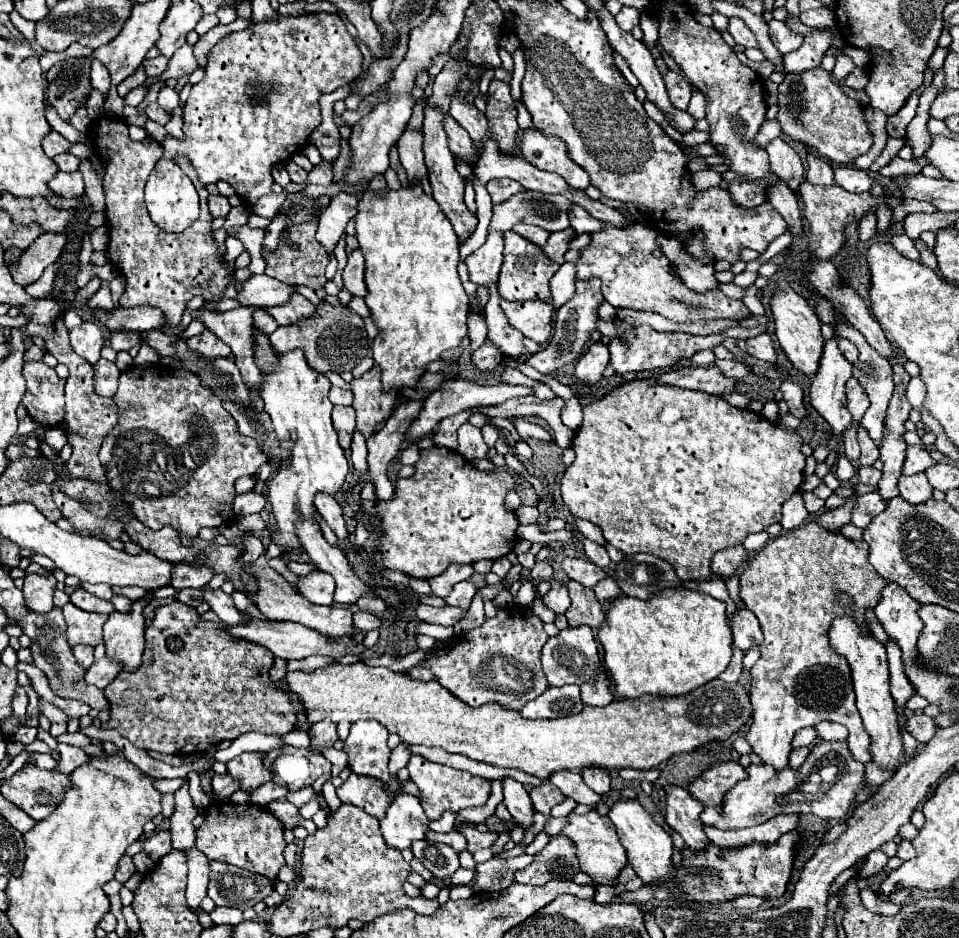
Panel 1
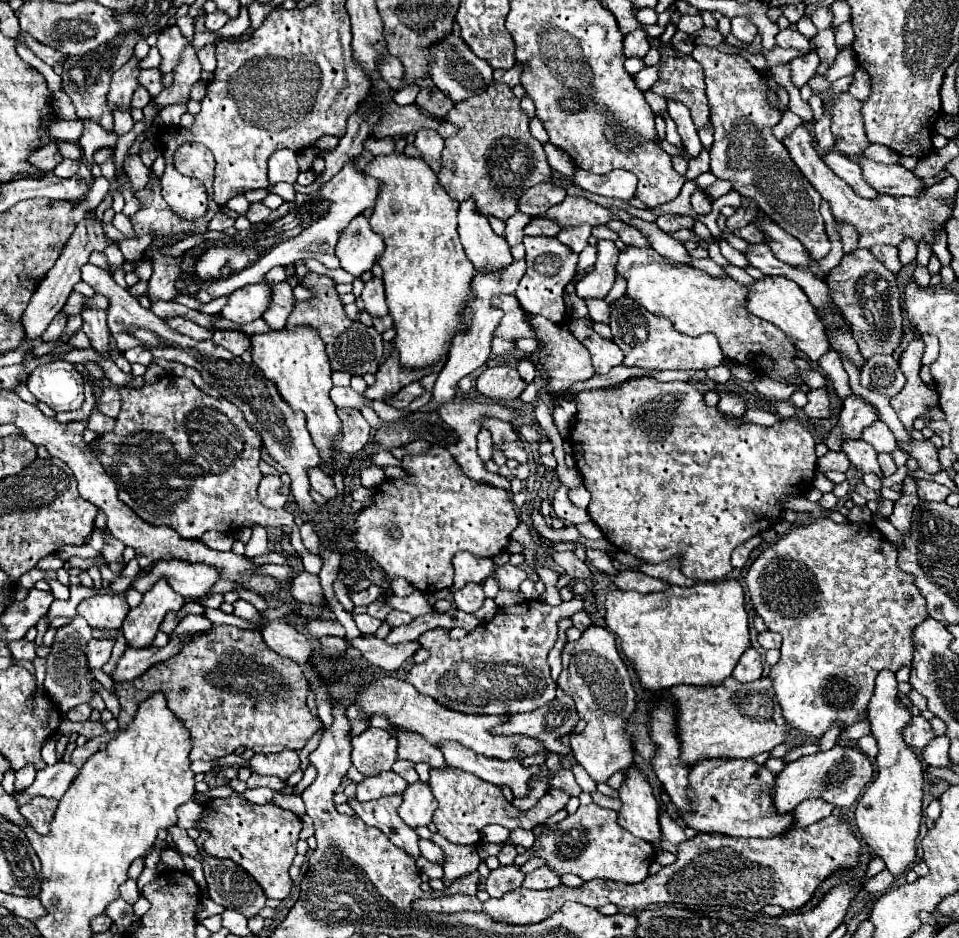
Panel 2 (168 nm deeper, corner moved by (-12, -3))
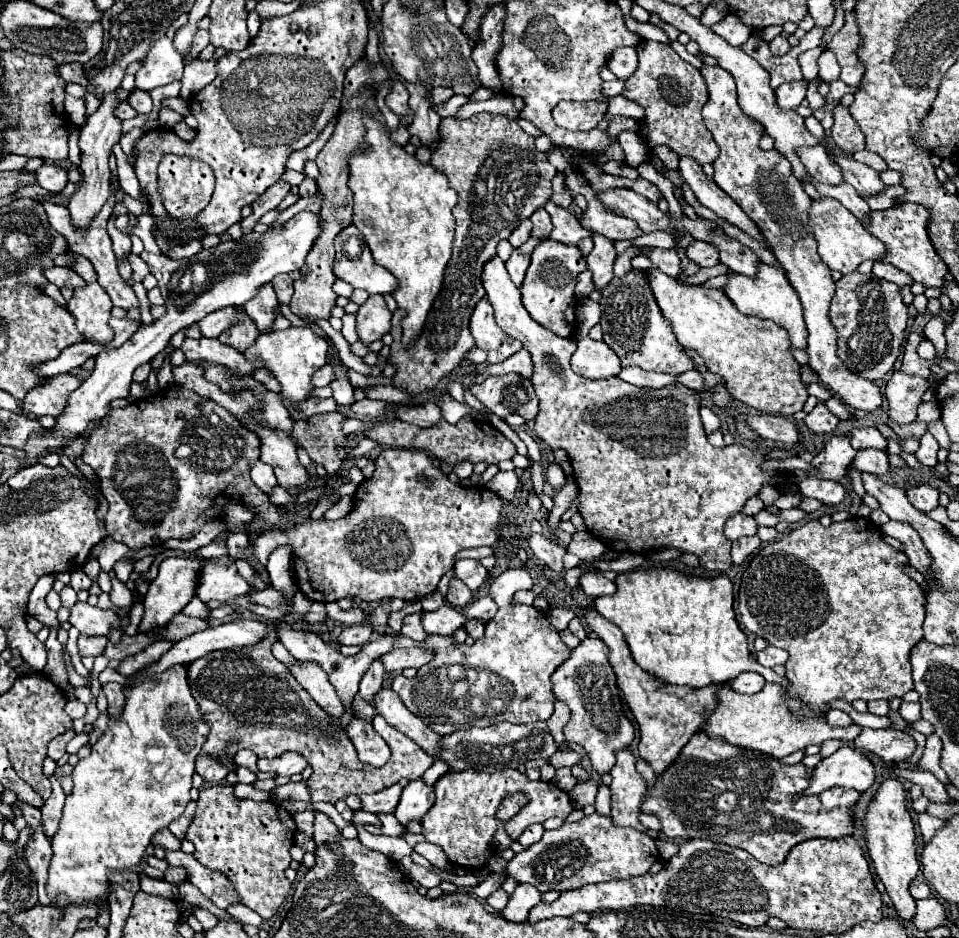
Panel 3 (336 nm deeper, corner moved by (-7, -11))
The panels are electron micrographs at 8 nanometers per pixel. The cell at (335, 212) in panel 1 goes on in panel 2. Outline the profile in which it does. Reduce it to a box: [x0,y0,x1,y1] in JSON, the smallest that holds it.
[336,214,384,276]

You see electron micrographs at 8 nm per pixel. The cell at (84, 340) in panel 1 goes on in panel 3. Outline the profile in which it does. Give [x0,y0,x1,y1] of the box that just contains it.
[67,254,113,344]

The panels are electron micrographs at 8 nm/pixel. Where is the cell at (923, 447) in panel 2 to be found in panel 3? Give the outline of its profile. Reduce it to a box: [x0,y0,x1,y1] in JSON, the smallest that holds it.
[915,432,939,466]

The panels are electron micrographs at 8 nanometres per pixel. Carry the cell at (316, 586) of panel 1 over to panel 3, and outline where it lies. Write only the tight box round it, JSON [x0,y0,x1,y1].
[247,586,283,608]

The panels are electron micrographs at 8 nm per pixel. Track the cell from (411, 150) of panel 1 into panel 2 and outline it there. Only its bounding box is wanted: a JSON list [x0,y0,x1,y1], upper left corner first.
[414,130,444,174]

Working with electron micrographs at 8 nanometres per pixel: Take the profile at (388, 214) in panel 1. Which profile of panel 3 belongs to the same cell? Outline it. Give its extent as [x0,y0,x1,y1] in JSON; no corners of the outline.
[349,116,457,344]

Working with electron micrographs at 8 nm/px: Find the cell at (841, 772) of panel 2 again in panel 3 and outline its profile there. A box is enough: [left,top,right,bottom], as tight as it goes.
[803,746,875,796]

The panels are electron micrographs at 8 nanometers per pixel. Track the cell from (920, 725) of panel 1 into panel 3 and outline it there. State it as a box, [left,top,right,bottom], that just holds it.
[853,728,917,762]

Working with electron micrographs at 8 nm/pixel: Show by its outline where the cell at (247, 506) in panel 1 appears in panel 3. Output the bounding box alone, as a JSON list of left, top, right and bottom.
[249,460,277,492]

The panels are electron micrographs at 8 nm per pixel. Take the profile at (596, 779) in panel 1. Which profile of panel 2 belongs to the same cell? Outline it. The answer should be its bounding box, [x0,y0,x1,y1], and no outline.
[558,626,634,784]

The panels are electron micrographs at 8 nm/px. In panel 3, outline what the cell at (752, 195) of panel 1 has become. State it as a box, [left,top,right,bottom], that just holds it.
[687,242,719,268]

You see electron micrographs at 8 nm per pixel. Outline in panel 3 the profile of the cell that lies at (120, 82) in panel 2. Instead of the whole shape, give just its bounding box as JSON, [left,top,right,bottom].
[69,94,121,230]

